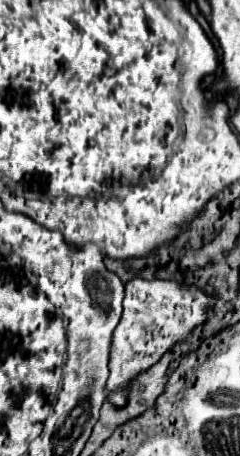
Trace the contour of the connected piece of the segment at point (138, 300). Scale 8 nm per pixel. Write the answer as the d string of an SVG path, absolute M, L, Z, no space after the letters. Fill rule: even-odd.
M134 278L126 284L124 296L124 314L114 330L112 352L110 352L110 378L106 384L108 398L116 406L126 404L126 384L136 378L140 370L150 368L160 360L160 356L170 350L176 342L184 340L188 332L206 322L212 316L208 310L216 300L194 286L180 286L166 280L142 280Z

